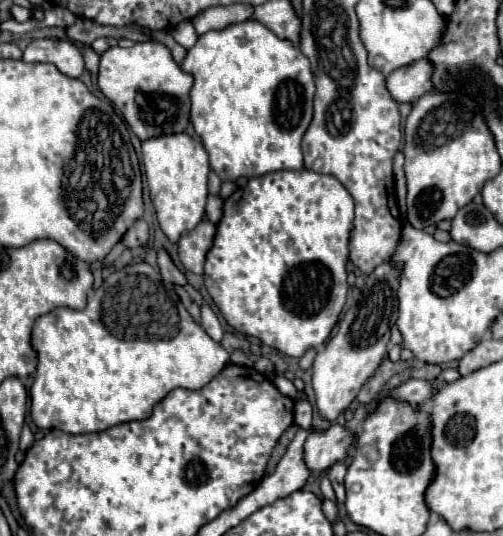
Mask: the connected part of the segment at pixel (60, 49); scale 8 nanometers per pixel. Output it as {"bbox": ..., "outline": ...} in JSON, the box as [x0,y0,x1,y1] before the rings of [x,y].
{"bbox":[23,38,85,78],"outline":[[[59,38],[31,40],[23,50],[23,62],[49,62],[71,78],[79,78],[85,70],[79,46],[71,40]]]}

